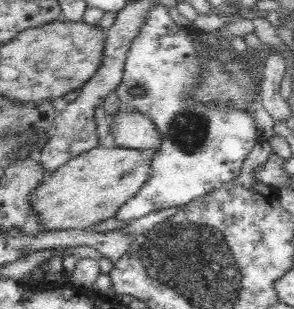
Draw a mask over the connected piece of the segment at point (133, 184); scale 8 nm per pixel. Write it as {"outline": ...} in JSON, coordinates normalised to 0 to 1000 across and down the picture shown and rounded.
{"outline":[[[316,479],[245,518],[211,544],[156,566],[133,608],[99,634],[112,683],[133,696],[139,728],[170,748],[296,744],[316,725],[364,712],[507,583],[527,485],[452,479]]]}

